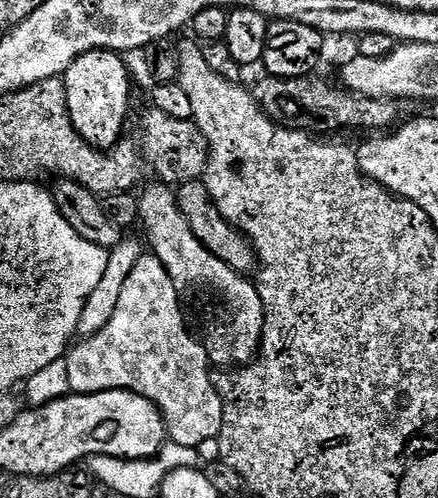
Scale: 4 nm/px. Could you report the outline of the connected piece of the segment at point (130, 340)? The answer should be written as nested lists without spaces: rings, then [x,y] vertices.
[[[144,255],[136,268],[125,278],[125,286],[121,286],[121,298],[117,298],[117,310],[113,318],[109,318],[107,325],[97,335],[80,339],[66,353],[65,359],[72,393],[84,396],[125,388],[128,392],[141,394],[152,400],[163,413],[163,421],[171,442],[199,450],[203,448],[202,444],[207,444],[210,440],[212,443],[223,429],[223,398],[217,391],[208,369],[203,366],[199,390],[183,392],[175,390],[175,386],[169,390],[169,384],[167,392],[163,390],[165,382],[159,380],[161,374],[157,368],[161,360],[155,360],[155,350],[165,344],[161,342],[161,338],[167,336],[173,326],[185,319],[185,314],[177,314],[181,294],[173,294],[176,287],[177,281],[170,277],[162,262],[155,255]]]

